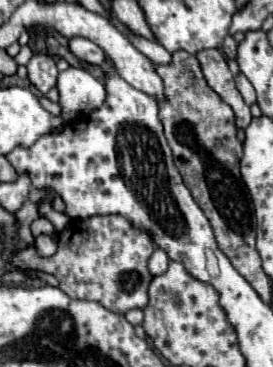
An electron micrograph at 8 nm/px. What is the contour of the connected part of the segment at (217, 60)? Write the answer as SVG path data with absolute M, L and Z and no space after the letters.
M204 49L196 55L196 59L202 65L202 73L204 73L210 89L216 91L222 97L222 101L226 101L234 109L236 127L246 129L252 121L250 107L244 103L242 95L238 93L238 89L234 85L234 75L226 65L224 53L220 49Z

